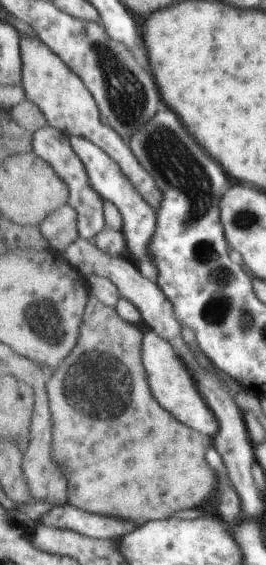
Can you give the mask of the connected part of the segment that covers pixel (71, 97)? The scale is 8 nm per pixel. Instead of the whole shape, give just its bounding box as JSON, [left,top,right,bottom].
[21,36,163,211]

